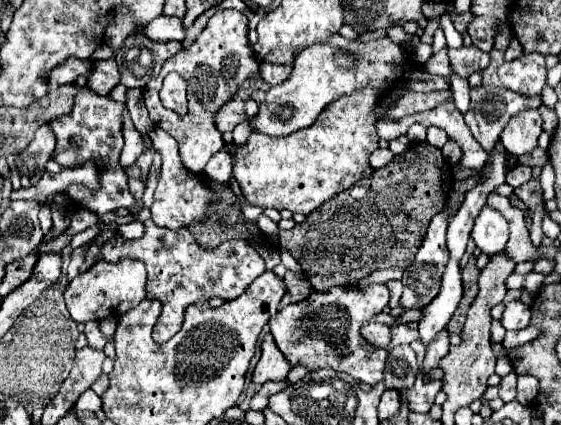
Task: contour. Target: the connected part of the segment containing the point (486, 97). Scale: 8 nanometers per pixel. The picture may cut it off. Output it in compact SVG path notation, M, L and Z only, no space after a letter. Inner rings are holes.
M493 85L469 87L469 93L471 93L471 105L469 105L469 111L465 113L465 123L469 125L473 137L481 143L481 147L487 149L489 157L493 153L495 141L499 139L499 133L509 123L509 119L515 117L523 109L537 109L541 105L541 95L523 97L523 95L515 93L515 91L509 91L509 89L503 89L503 87L493 87Z

